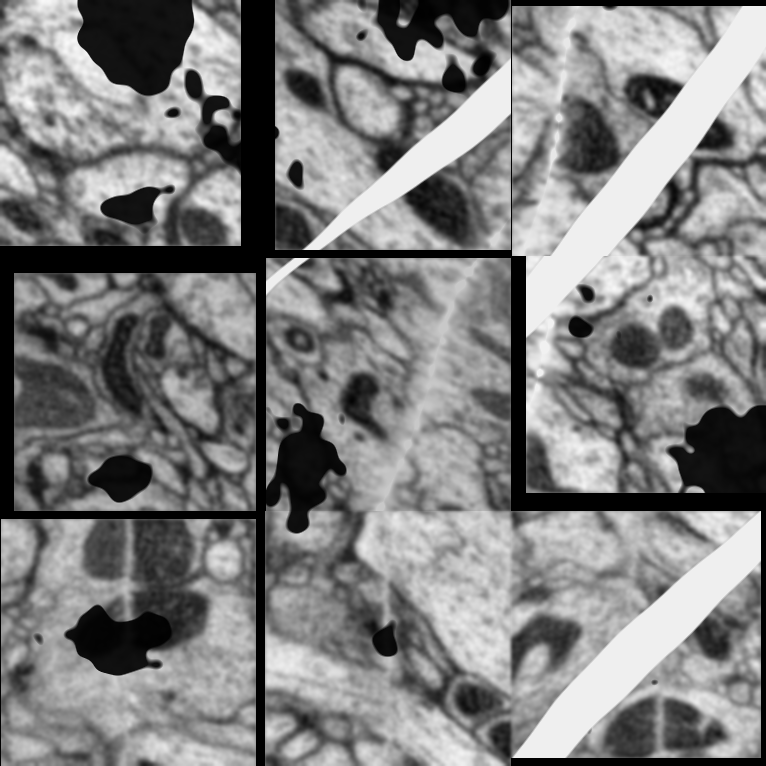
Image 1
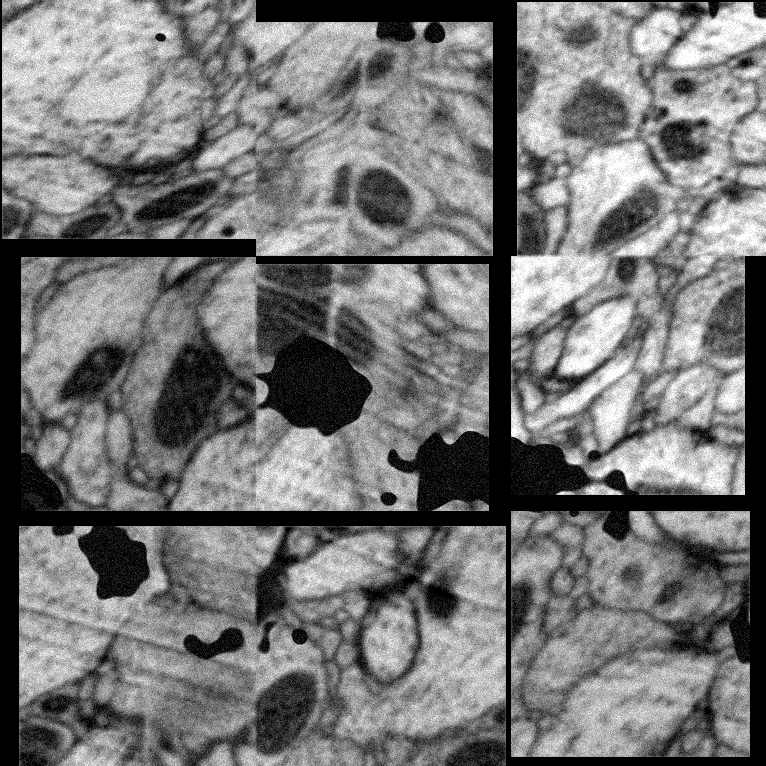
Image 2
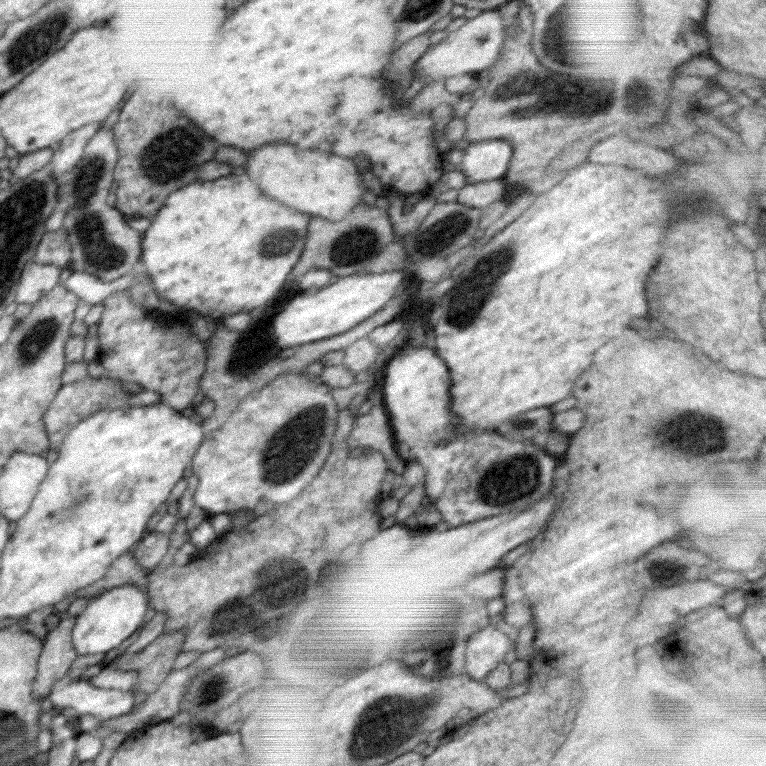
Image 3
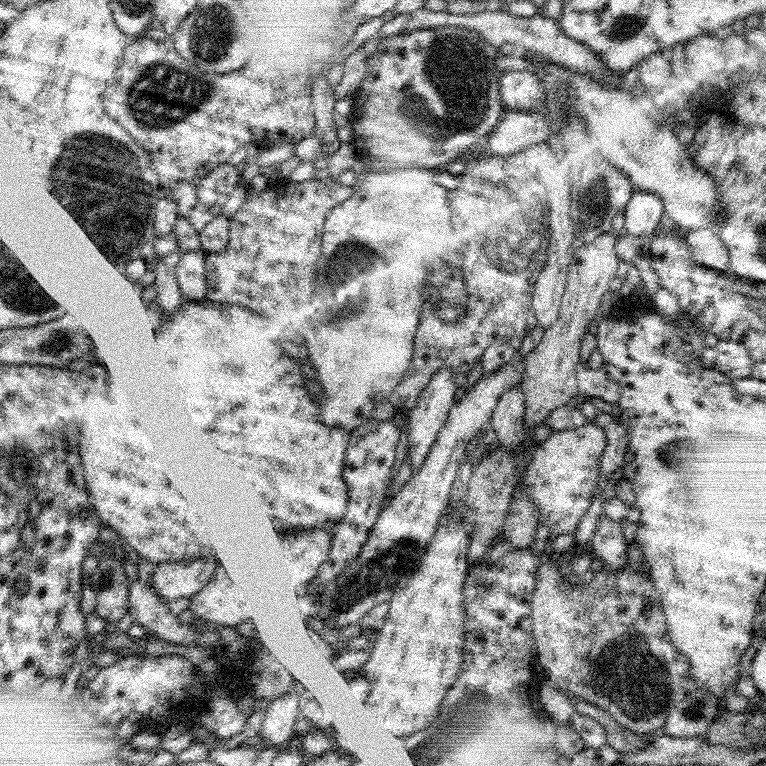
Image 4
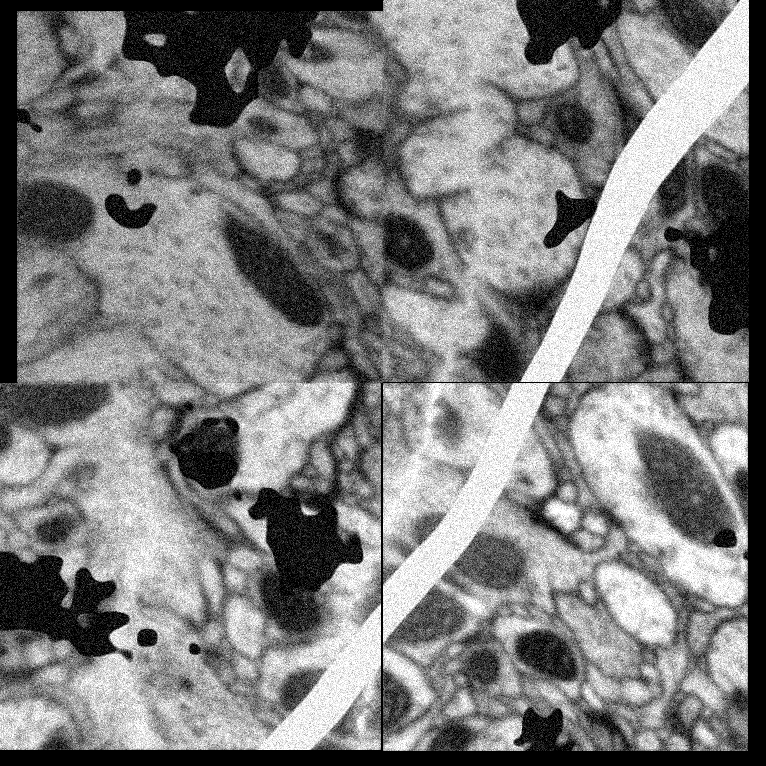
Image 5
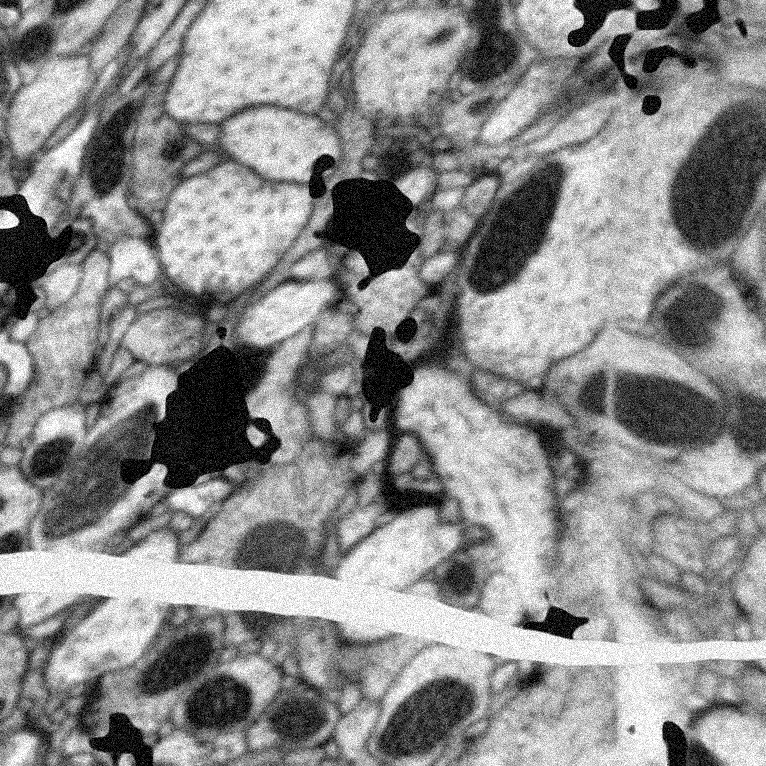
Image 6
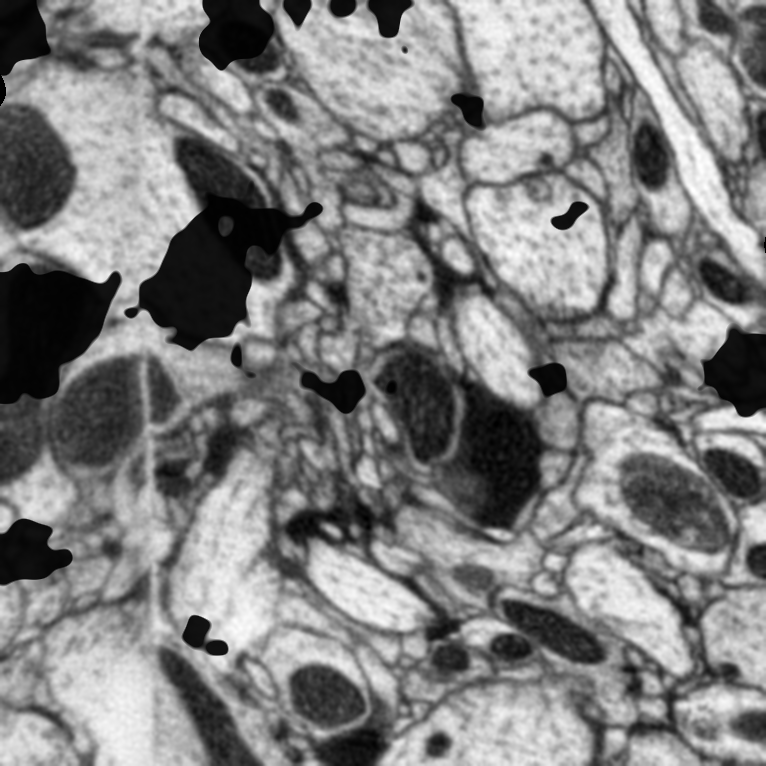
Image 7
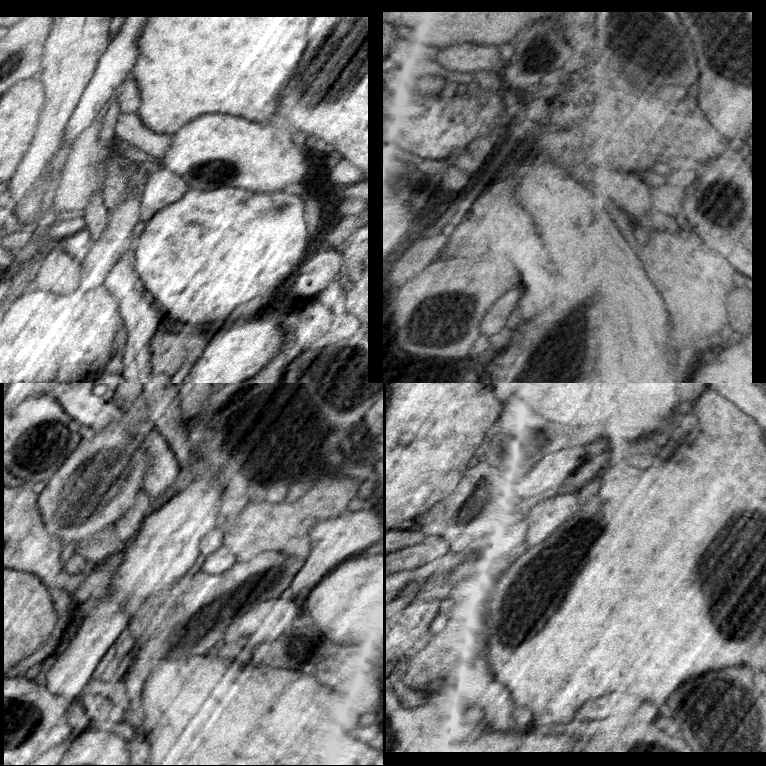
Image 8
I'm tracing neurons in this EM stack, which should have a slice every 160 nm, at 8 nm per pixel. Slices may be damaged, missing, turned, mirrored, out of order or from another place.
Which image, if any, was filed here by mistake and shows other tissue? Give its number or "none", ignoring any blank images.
4

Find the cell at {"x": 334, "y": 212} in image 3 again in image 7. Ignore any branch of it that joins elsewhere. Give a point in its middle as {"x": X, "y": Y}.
{"x": 500, "y": 154}

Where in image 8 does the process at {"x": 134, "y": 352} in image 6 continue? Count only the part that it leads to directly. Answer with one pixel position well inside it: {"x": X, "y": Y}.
{"x": 168, "y": 352}

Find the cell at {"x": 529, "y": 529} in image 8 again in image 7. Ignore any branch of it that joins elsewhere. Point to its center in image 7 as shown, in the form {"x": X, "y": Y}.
{"x": 194, "y": 116}

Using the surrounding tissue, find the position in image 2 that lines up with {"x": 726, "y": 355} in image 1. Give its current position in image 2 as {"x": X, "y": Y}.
{"x": 566, "y": 608}

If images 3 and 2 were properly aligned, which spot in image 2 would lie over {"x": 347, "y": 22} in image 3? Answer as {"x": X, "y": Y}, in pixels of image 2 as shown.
{"x": 99, "y": 31}

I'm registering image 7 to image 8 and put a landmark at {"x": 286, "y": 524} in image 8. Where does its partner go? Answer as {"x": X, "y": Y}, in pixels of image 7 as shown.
{"x": 469, "y": 558}

